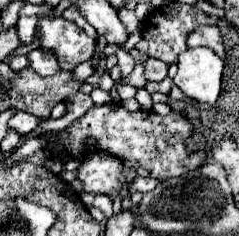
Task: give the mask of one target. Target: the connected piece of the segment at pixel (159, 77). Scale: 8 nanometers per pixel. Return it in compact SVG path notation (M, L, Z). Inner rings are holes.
M147 59L145 61L145 79L147 81L163 81L167 77L167 65L157 61L157 59Z

